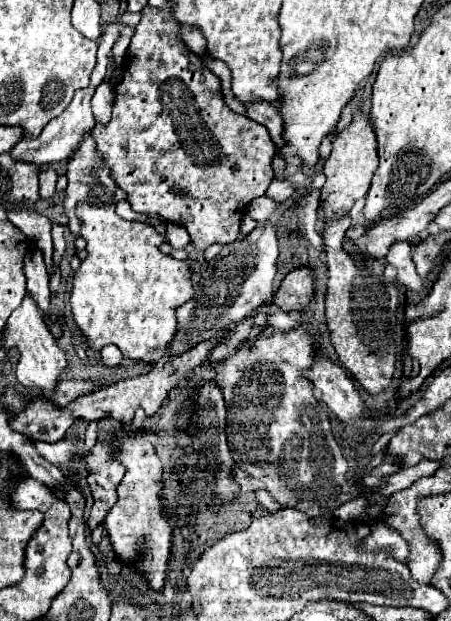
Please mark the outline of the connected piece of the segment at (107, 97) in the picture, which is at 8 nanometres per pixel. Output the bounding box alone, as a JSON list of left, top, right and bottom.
[91,81,115,125]

